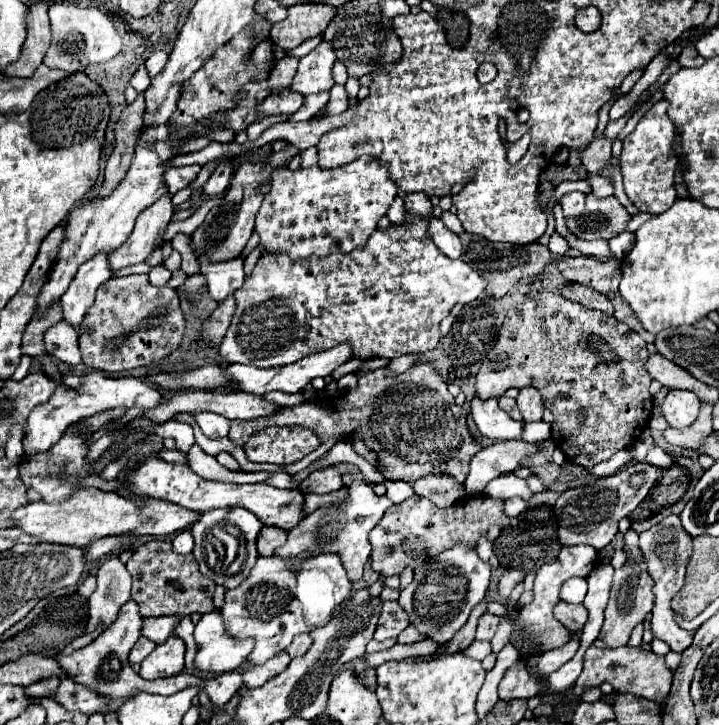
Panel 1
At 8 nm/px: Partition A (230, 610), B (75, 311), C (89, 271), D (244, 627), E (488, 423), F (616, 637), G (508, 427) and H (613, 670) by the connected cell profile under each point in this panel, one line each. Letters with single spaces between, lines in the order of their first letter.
A D
B C
E G
F
H

